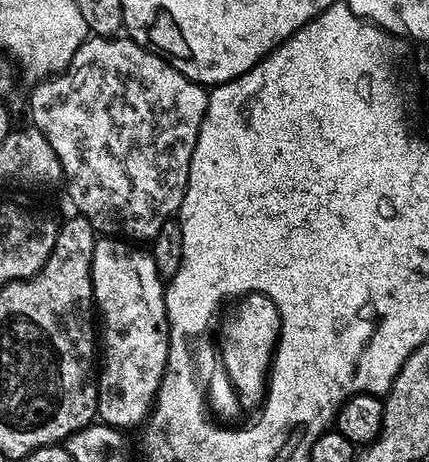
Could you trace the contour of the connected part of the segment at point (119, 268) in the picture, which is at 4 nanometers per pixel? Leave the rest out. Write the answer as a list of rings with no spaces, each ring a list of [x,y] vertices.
[[[100,238],[94,246],[92,259],[92,298],[98,309],[98,316],[104,319],[102,328],[102,363],[98,368],[96,385],[96,414],[99,423],[109,424],[112,428],[129,430],[139,429],[152,413],[156,395],[162,391],[164,371],[168,368],[168,348],[170,333],[168,315],[164,301],[165,281],[154,266],[151,251],[142,249],[124,238]]]

